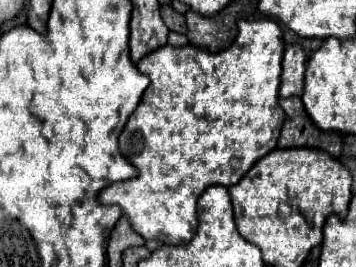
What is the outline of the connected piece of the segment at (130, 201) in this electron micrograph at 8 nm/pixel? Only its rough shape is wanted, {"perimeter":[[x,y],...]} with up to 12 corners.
{"perimeter":[[284,40],[162,46],[100,190],[146,240],[276,148]]}

